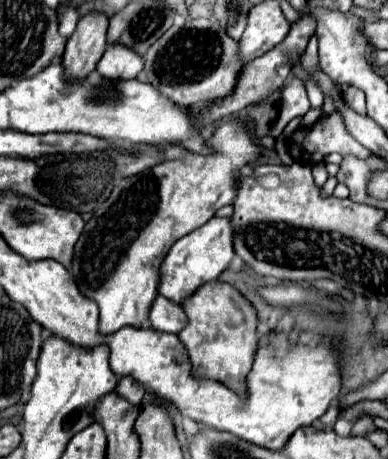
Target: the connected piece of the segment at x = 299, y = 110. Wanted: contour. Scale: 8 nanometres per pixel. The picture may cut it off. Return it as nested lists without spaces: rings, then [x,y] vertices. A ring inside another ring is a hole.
[[[291,78],[287,86],[283,86],[281,92],[281,114],[275,122],[275,126],[271,126],[269,136],[277,138],[283,128],[287,126],[287,122],[291,122],[295,116],[303,116],[309,110],[309,98],[307,98],[307,90],[305,84],[297,78]]]

